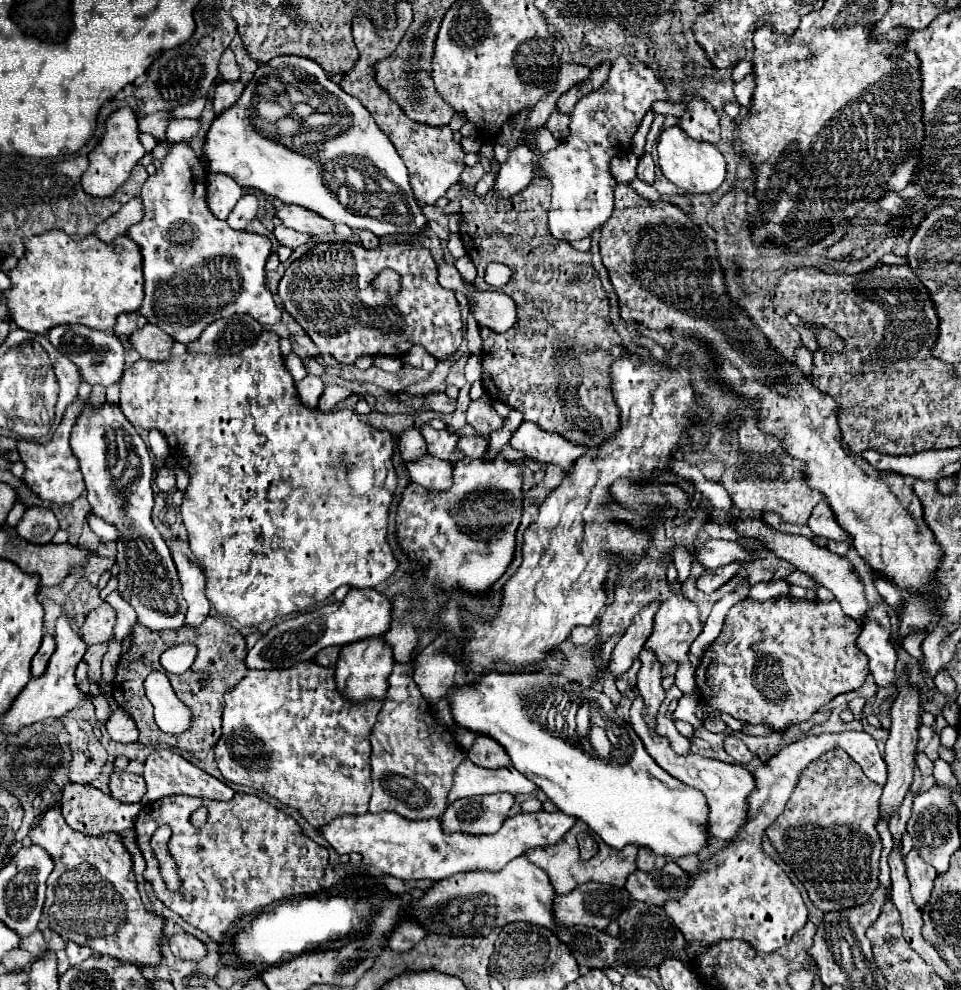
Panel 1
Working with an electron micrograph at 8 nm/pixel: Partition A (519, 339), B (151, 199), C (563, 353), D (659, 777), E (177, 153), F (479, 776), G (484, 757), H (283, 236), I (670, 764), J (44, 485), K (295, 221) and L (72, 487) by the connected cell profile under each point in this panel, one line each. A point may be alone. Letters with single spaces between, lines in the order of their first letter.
A C
B E
D
F
G
H
I
J L
K

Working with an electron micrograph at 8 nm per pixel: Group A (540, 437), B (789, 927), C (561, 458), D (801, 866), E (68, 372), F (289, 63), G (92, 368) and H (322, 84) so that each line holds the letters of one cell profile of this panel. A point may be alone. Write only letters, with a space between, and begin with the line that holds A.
A C
B
D
E
F H
G

